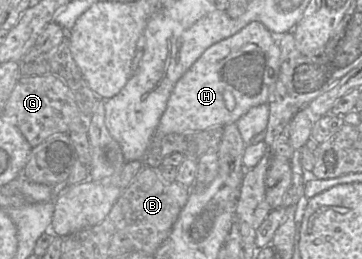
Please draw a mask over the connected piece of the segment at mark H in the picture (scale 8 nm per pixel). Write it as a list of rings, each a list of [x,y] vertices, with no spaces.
[[[258,21],[211,45],[175,84],[154,136],[223,127],[236,123],[252,107],[268,104],[278,78],[280,53],[275,35]]]

